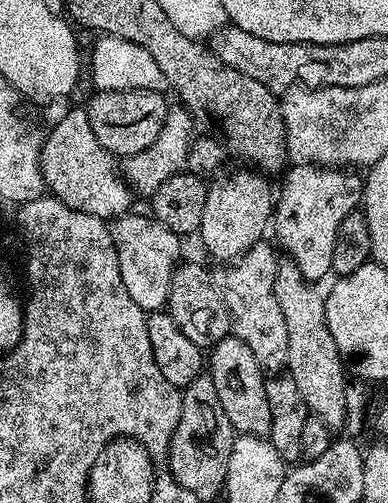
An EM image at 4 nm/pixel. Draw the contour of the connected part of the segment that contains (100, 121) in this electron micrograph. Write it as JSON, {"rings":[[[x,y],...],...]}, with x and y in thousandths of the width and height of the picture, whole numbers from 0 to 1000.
{"rings":[[[309,177],[299,185],[260,183],[222,209],[232,252],[242,268],[253,268],[253,284],[273,292],[273,300],[302,316],[327,316],[356,308],[356,300],[376,300],[397,276],[407,276],[407,260],[418,260],[418,245],[428,245],[436,203],[423,203],[420,183],[399,177]]]}

